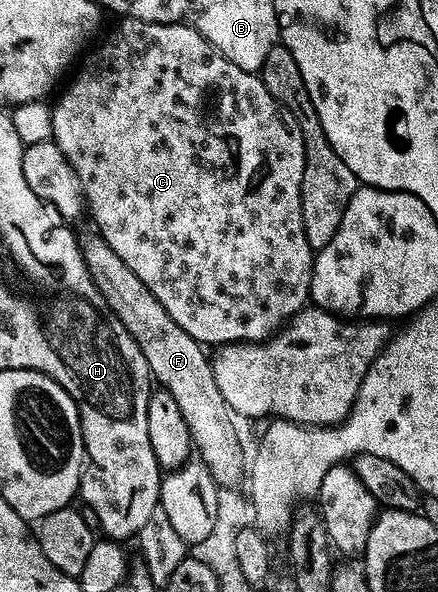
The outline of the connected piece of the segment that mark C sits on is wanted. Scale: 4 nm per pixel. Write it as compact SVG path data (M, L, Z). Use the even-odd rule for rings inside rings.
M124 18L123 23L91 56L87 59L87 64L83 67L83 72L79 76L70 80L69 86L73 89L91 89L91 99L97 99L93 103L97 103L93 109L101 111L97 121L113 121L109 123L109 127L99 125L97 123L97 135L54 135L53 141L61 149L63 156L69 161L69 165L75 171L75 175L79 178L79 183L83 186L83 197L86 206L89 208L89 215L95 218L94 225L97 231L103 236L105 241L112 247L113 252L121 257L125 264L129 265L129 269L133 271L149 287L149 292L153 293L157 301L165 307L166 313L172 317L189 336L196 339L202 345L206 345L211 349L220 347L230 347L237 343L265 343L268 339L274 339L295 316L300 315L303 311L308 310L309 300L311 297L311 278L313 277L313 269L315 268L316 252L311 250L309 245L309 237L305 233L305 217L303 216L303 182L305 181L305 169L307 168L307 142L303 136L303 125L298 118L288 118L288 123L283 120L285 116L284 108L273 97L273 93L269 93L269 89L264 85L262 78L258 74L241 69L237 65L233 65L233 61L226 59L217 48L205 38L199 31L198 26L184 25L183 23L146 23L140 19Z

